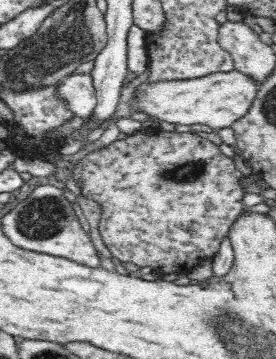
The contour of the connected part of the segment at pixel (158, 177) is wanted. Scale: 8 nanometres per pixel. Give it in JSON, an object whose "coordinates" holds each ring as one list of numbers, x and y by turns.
{"coordinates":[[189,129,182,132,176,130,174,132,157,130,140,130,128,138,115,140,110,144,106,144,100,148,95,148,87,156,84,156,72,169,71,178,76,182,76,186,80,189,81,196,84,198,95,200,103,207,101,217,98,223,98,234,100,234,104,244,114,257,122,262,132,262,140,267,150,266,159,273,176,272,179,275,187,274,200,262,204,261,211,254,216,254,220,248,220,244,224,238,227,238,231,224,236,217,244,210,244,206,240,203,242,196,245,194,241,187,241,173,236,169,236,165,228,156,224,156,219,146,202,138,198,133]]}

